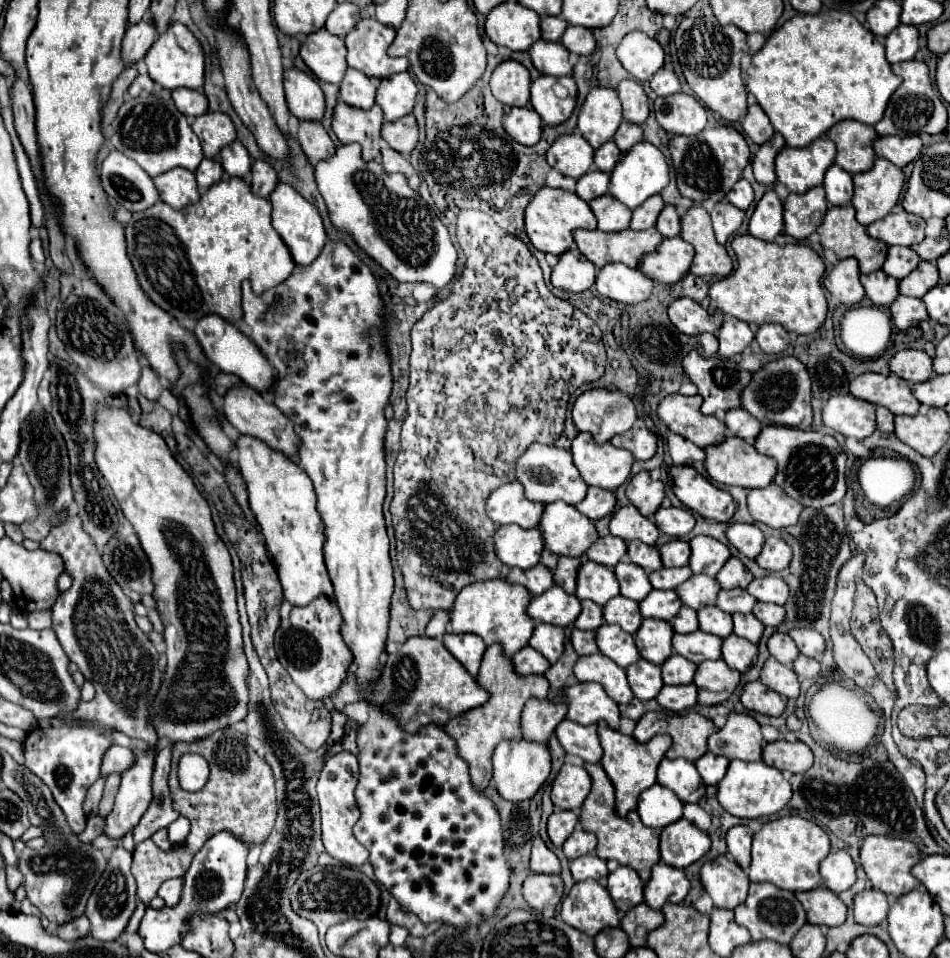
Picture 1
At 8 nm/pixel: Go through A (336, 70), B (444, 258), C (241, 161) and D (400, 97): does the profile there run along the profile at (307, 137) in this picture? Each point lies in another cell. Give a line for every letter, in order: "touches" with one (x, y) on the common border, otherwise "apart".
A: apart
B: touches (326, 159)
C: apart
D: apart

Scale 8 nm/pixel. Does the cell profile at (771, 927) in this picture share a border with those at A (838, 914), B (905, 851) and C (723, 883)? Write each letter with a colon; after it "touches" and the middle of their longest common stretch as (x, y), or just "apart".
A: touches (802, 905)
B: apart
C: touches (744, 898)

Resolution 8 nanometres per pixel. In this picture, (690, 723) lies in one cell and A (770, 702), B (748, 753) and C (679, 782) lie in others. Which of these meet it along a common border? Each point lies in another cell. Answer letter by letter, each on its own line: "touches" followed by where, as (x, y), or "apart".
A: apart
B: touches (708, 738)
C: touches (680, 757)

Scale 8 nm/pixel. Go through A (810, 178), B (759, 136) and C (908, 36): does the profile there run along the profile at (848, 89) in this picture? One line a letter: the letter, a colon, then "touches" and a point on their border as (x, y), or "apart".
A: touches (805, 145)
B: touches (767, 116)
C: touches (884, 52)

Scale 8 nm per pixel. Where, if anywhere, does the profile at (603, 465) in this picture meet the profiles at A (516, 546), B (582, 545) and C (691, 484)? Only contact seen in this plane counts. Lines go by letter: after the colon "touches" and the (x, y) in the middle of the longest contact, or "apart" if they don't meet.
A: apart
B: apart
C: apart

